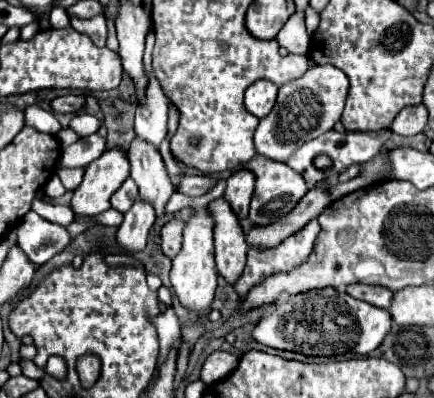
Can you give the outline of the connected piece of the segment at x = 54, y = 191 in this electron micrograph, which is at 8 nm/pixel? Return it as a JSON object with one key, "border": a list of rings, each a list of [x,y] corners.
{"border":[[[51,177],[49,181],[47,181],[47,185],[43,187],[43,191],[45,191],[45,195],[47,197],[61,197],[63,193],[65,193],[65,187],[63,187],[63,183],[57,179],[57,177]]]}

